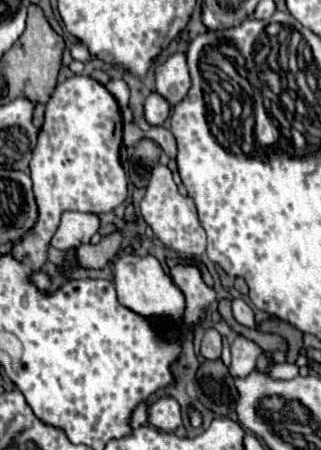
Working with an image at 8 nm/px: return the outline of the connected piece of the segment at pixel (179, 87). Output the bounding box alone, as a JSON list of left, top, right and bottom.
[155,54,191,104]

